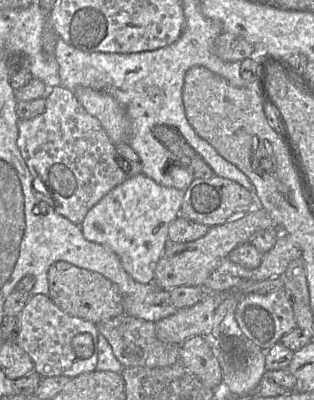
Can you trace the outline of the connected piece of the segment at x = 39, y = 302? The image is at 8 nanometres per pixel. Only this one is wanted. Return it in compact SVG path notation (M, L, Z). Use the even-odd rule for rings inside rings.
M44 294L31 295L20 316L20 332L16 343L30 356L35 372L43 377L68 376L97 370L98 325L71 316Z

